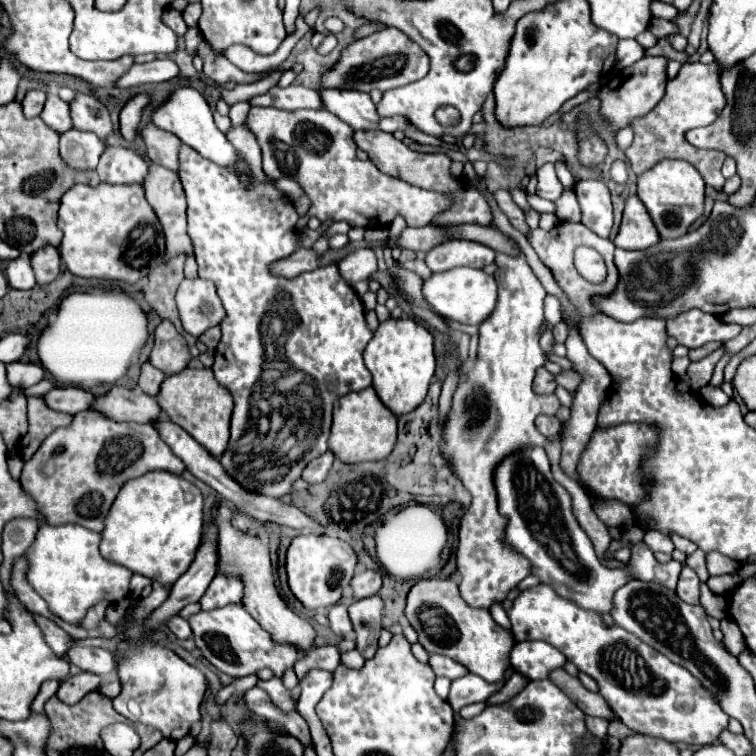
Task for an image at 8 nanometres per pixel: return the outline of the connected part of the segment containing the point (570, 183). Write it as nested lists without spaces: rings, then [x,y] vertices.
[[[560,162],[556,164],[556,174],[558,174],[558,178],[560,178],[564,189],[571,189],[574,187],[575,179],[564,164],[560,164]]]

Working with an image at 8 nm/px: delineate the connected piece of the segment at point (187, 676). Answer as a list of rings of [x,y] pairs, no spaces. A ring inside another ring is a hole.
[[[120,644],[126,652],[122,662],[118,664],[118,676],[122,682],[122,692],[114,698],[114,710],[122,716],[126,716],[130,722],[140,722],[146,726],[152,726],[162,732],[168,740],[180,740],[190,734],[192,724],[200,720],[200,702],[206,692],[206,678],[202,672],[190,664],[186,664],[182,658],[178,658],[172,650],[162,646],[148,646],[148,644]]]

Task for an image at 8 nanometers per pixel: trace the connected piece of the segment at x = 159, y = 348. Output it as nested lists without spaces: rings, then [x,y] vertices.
[[[164,318],[160,326],[154,330],[154,348],[150,354],[150,362],[160,368],[166,376],[182,372],[190,362],[190,350],[186,340],[176,332],[174,324]]]

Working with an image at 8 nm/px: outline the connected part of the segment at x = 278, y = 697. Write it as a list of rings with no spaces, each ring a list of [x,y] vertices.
[[[274,676],[270,680],[261,680],[257,682],[257,686],[260,686],[262,690],[268,692],[272,704],[276,704],[282,712],[292,712],[296,710],[296,702],[298,702],[298,688],[294,690],[286,690],[282,680]]]

